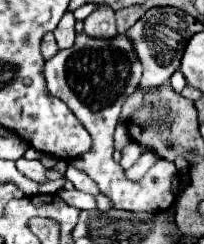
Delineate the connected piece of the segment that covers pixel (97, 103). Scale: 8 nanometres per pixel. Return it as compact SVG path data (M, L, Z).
M81 33L81 35L77 35L73 47L57 51L57 55L45 63L45 79L47 79L47 89L75 113L75 117L83 123L83 127L95 129L95 135L91 133L91 137L93 137L91 149L75 159L69 159L67 163L77 167L79 171L87 173L99 185L99 191L111 201L113 209L127 209L127 211L165 211L165 209L169 209L175 201L173 183L177 185L177 179L179 179L173 163L161 159L147 171L147 175L143 175L143 179L131 181L125 177L123 167L113 161L113 131L117 127L117 117L121 113L121 105L137 89L139 79L141 79L141 63L137 59L137 55L133 53L129 39L125 35L117 35L115 39L89 39L85 33Z

